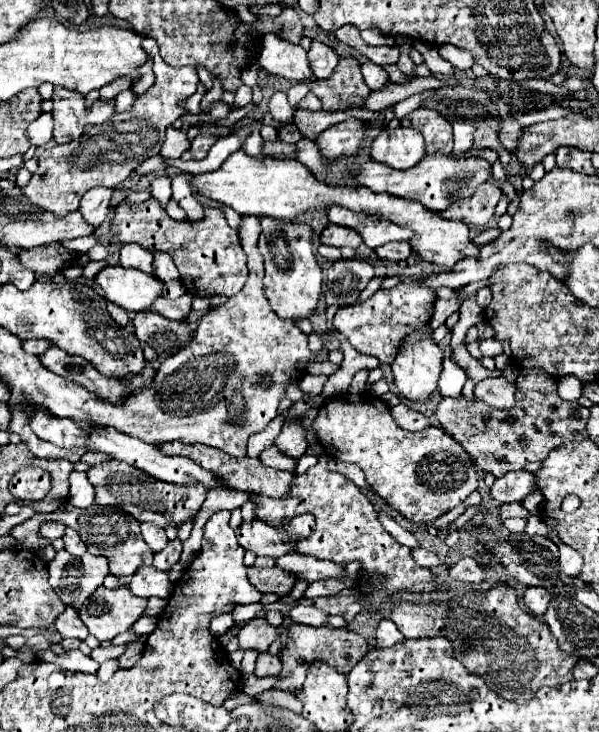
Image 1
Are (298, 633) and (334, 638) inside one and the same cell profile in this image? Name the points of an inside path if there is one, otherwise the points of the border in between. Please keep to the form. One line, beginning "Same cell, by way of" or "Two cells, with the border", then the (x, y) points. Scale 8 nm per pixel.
Same cell, by way of (316, 635)

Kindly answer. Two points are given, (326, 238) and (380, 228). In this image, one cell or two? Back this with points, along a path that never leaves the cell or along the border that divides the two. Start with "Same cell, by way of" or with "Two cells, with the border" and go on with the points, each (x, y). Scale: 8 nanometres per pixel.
Two cells, with the border (330, 222), (354, 229), (361, 235), (362, 242)

